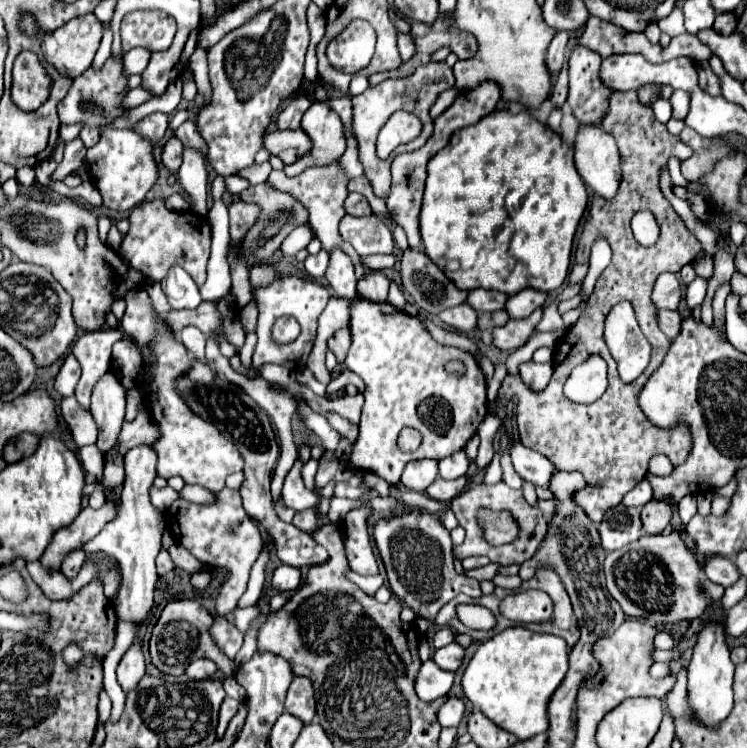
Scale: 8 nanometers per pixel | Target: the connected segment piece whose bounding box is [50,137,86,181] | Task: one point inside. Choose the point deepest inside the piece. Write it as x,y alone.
74,158

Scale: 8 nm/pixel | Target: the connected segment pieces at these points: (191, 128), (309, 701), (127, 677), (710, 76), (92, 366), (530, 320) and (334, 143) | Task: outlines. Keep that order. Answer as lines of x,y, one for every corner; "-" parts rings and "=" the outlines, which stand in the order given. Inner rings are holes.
182,123
178,129
176,129
176,137
184,143
184,147
190,147
190,149
196,149
196,151
202,151
202,157
206,160
208,145
206,141
202,139
196,123
=
294,677
286,697
286,711
298,717
302,723
310,723
314,719
316,701
312,691
312,681
308,681
308,677
=
134,643
122,657
120,665
118,665
118,683
122,685
122,689
132,689
138,685
138,681
144,677
146,673
146,661
144,661
144,653
142,647
138,643
=
707,61
698,64
698,81
700,87
714,97
721,95
719,78
712,72
=
102,327
96,331
86,331
82,333
74,345
72,353
76,355
80,367
82,367
82,377
76,385
76,399
78,403
88,411
90,409
90,393
92,385
98,381
100,369
110,369
112,363
112,345
122,337
120,329
110,329
=
542,307
536,309
530,317
520,319
520,321
508,321
502,327
494,329
494,345
498,349
504,351
514,351
522,345
526,345
526,341
530,339
530,335
534,333
538,321
542,319
=
314,101
304,113
300,127
312,139
312,149
300,161
284,167
286,175
298,175
314,165
330,165
346,151
344,125
326,103

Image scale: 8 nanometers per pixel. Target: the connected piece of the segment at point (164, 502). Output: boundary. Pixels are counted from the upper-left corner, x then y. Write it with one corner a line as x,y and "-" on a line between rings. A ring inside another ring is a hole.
172,487
158,489
158,493
156,493
156,489
152,489
152,493
150,493
150,501
152,501
152,505
154,505
154,507
160,507
162,511
166,511
166,509
170,507
170,503
176,501
178,497
180,497
180,493
174,491

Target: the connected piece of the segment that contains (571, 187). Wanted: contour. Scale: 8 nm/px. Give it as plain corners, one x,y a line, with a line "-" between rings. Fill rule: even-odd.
494,111
484,121
456,131
452,141
428,163
420,209
424,253
458,289
482,287
502,291
508,297
526,287
548,293
558,289
568,275
572,239
586,203
588,193
584,181
574,167
572,149
562,137
538,123
530,111
516,115
510,111
-
448,261
456,261
458,267
454,271
446,269

